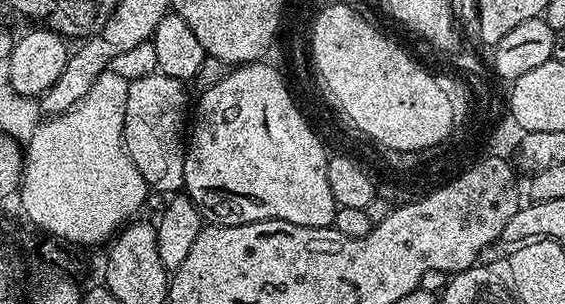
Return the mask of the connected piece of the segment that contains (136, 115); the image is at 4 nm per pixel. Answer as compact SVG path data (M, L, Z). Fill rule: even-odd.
M156 72L130 81L124 112L124 144L139 174L152 191L178 193L185 185L185 127L187 120L186 83Z

